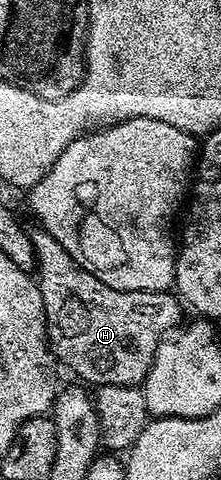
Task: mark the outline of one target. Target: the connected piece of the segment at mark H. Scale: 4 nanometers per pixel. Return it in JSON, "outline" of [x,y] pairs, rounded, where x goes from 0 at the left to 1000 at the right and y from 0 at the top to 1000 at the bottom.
{"outline":[[[145,479],[140,508],[167,542],[167,588],[204,635],[213,706],[231,713],[253,750],[281,763],[290,756],[330,779],[362,781],[380,800],[430,798],[448,806],[602,806],[643,800],[692,760],[692,744],[719,717],[760,694],[787,692],[814,679],[810,663],[833,648],[814,625],[756,606],[552,606],[475,594],[389,560],[357,556],[348,544],[330,544],[330,535],[312,535],[312,527],[294,527],[294,519],[258,510],[258,502],[217,481]]]}

